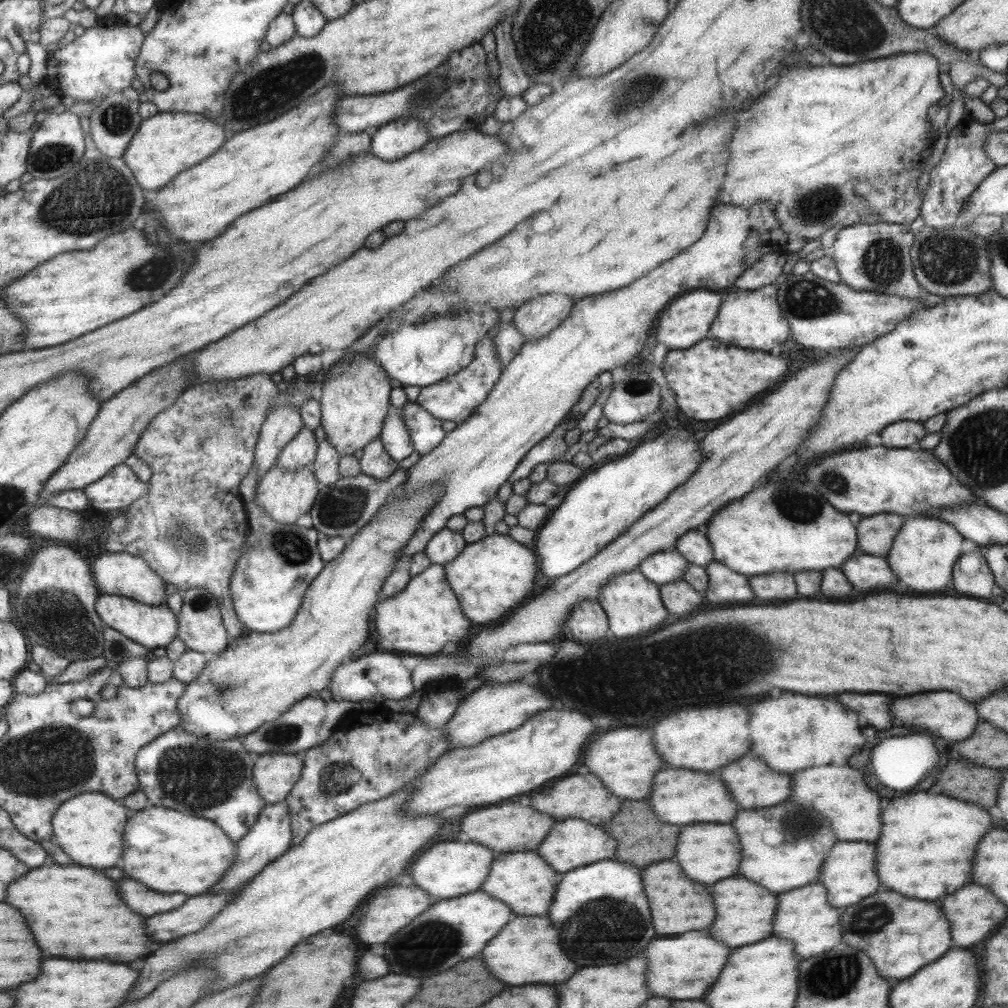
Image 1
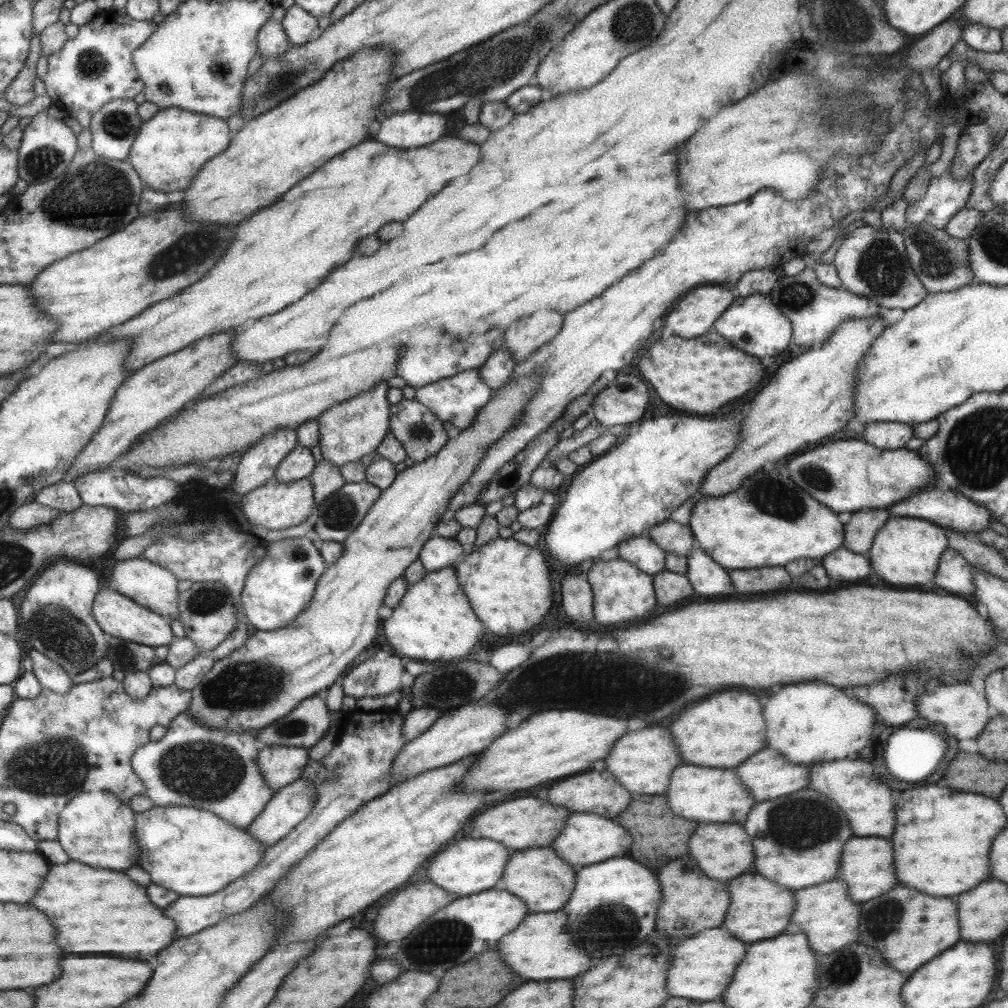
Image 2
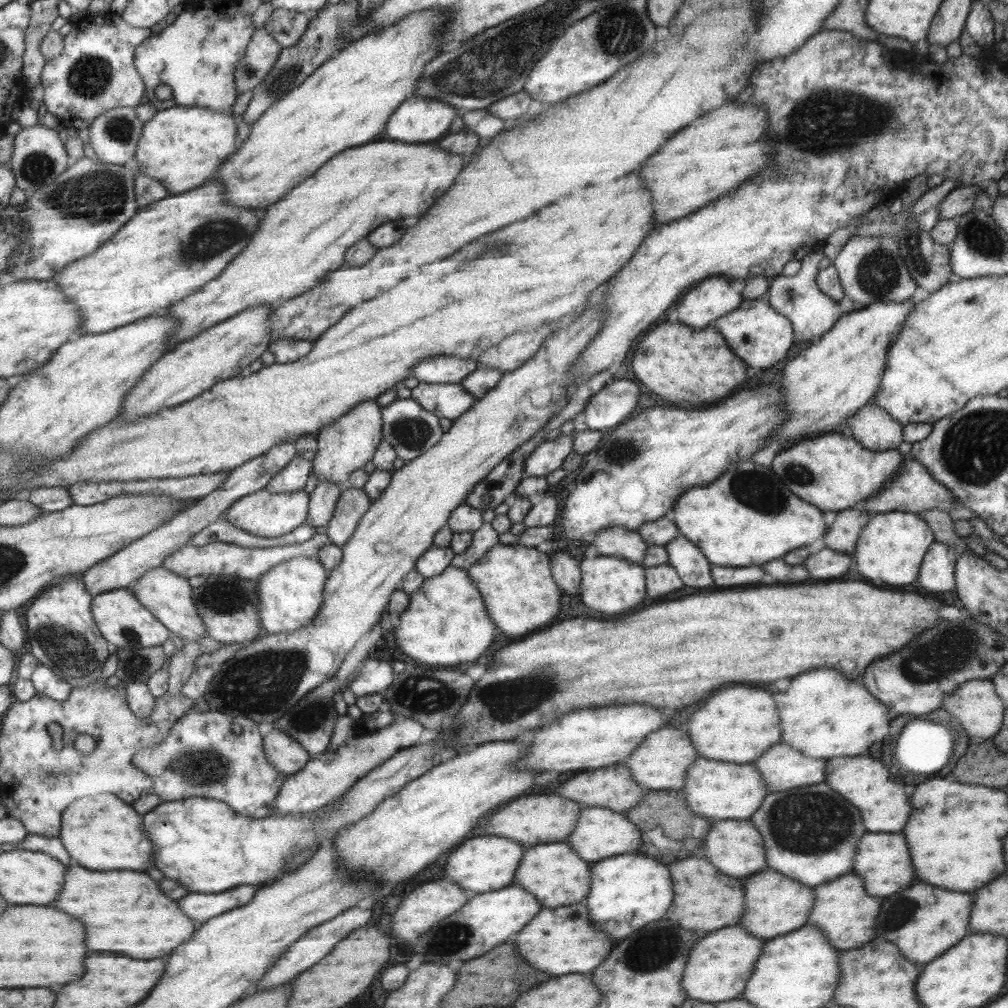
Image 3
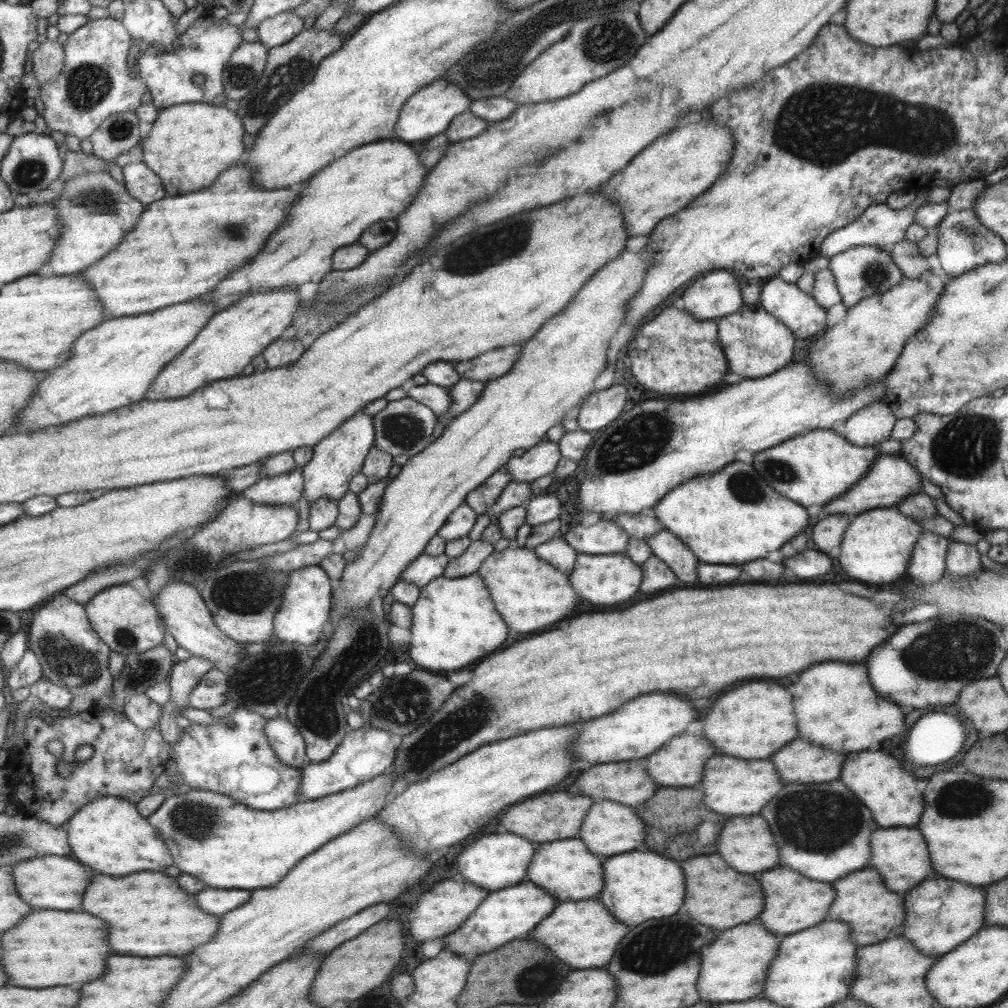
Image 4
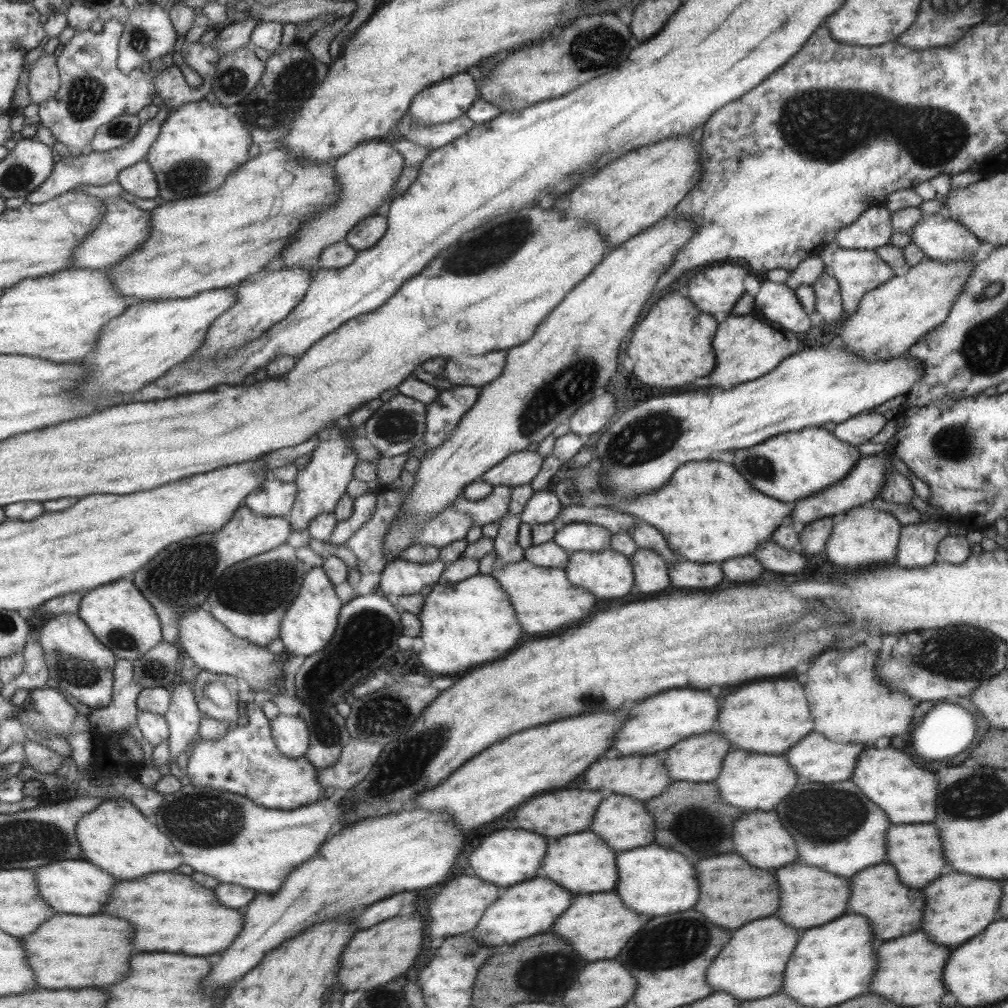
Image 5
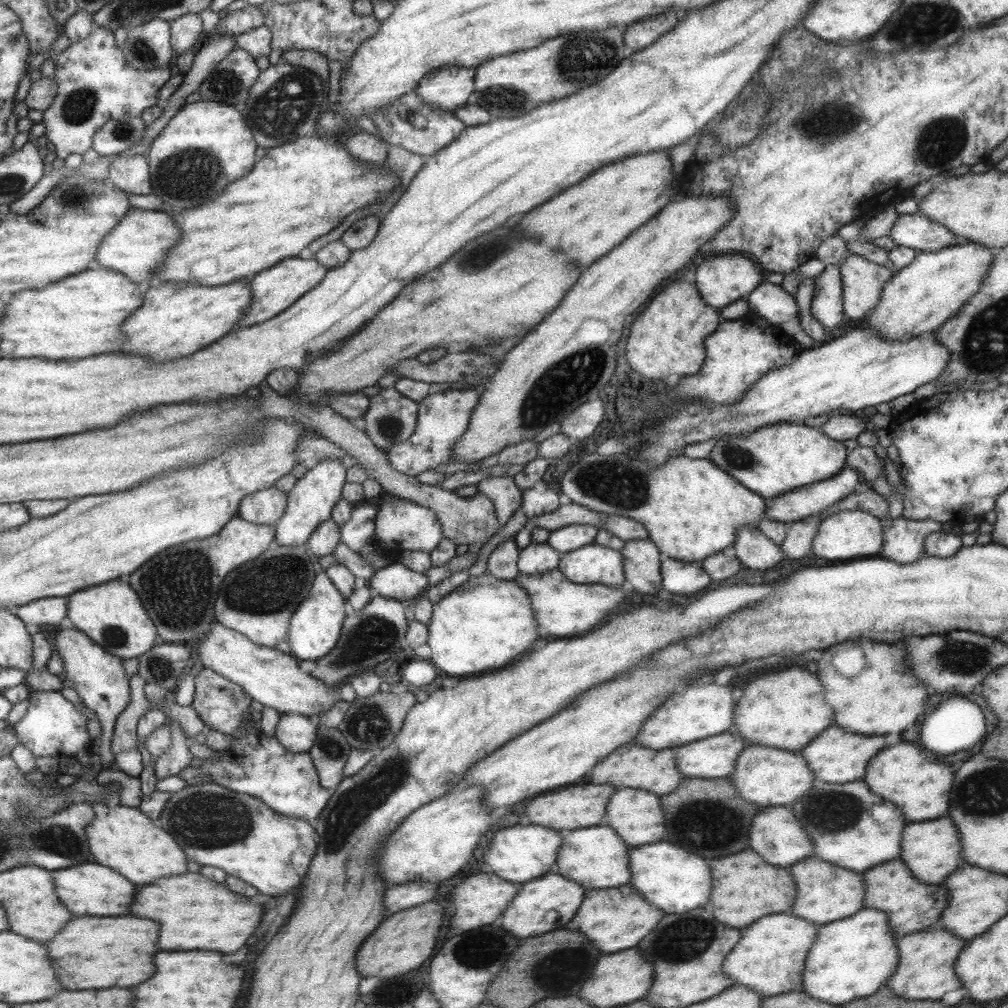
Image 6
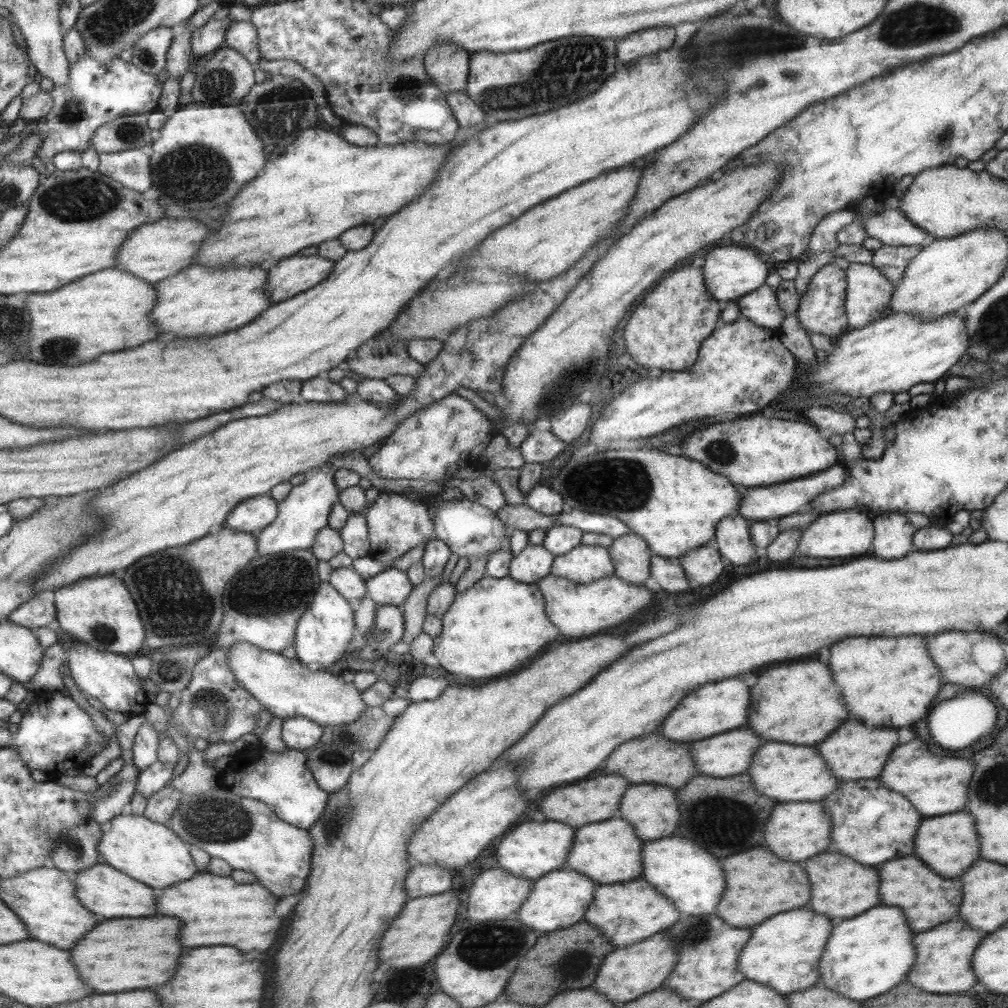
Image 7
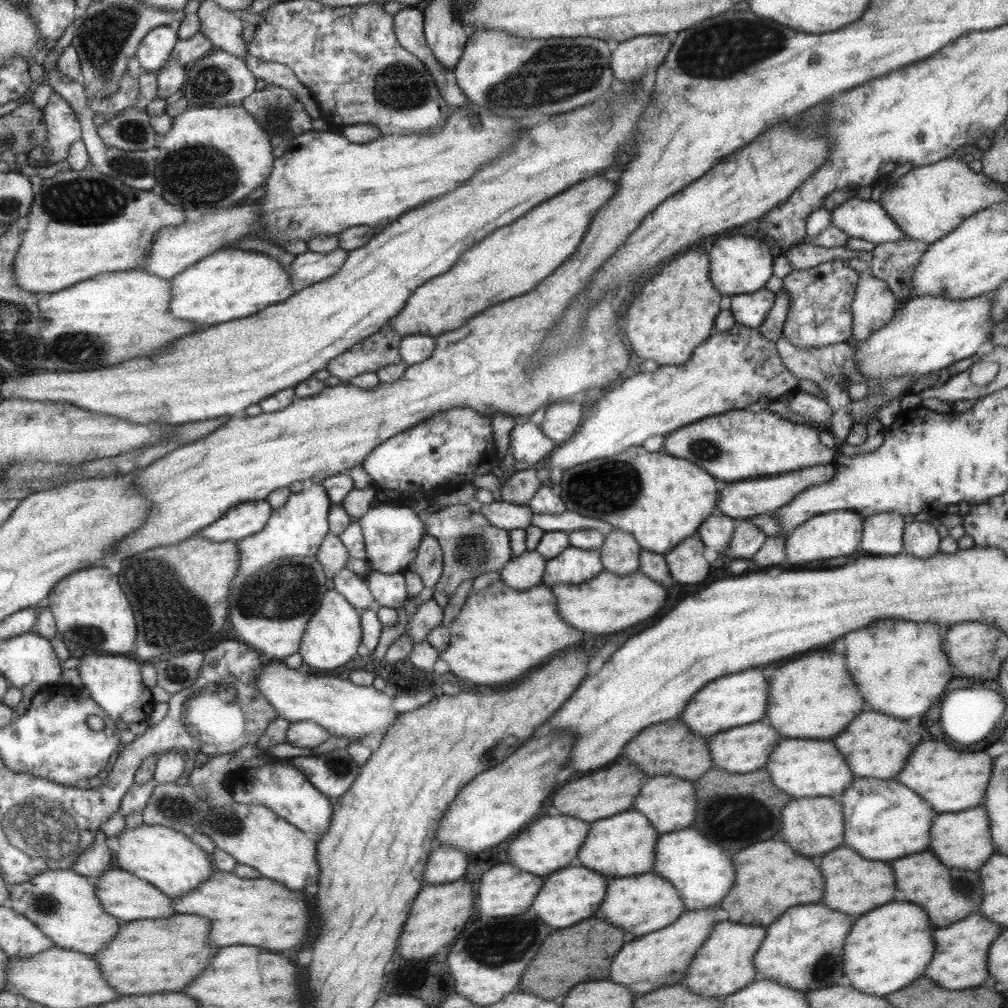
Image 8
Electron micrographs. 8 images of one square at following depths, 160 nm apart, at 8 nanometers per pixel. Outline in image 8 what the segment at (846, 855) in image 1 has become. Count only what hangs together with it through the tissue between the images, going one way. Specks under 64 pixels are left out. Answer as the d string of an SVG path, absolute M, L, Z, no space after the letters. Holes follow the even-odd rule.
M981 805L959 812L937 813L933 817L929 836L932 853L935 853L941 865L947 868L979 870L987 858L994 853L988 814Z

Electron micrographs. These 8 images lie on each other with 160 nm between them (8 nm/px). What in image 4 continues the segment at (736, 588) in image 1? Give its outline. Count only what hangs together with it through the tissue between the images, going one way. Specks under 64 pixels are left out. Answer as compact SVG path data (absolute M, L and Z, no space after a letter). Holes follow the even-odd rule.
M666 529L647 536L644 541L652 550L652 554L665 562L673 572L679 585L697 586L695 568L699 566L700 560L694 557L688 546Z

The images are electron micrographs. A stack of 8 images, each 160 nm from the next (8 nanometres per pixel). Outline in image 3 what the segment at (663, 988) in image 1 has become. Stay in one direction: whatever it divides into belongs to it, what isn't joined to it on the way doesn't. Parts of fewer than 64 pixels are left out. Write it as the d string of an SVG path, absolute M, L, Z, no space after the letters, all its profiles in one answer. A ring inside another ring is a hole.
M725 926L721 930L709 932L689 952L687 966L681 978L683 992L688 998L711 1004L737 999L743 992L743 986L747 984L751 966L755 964L763 943L763 940L751 934L745 934L741 926Z

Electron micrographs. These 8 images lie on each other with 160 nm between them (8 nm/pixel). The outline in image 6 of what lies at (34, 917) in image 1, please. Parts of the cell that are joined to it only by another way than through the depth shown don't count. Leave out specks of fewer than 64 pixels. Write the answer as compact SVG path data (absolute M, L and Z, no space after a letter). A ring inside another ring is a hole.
M187 872L143 886L137 894L133 914L163 924L159 938L163 950L221 950L225 954L235 954L247 946L247 940L259 926L263 906L233 894L225 884L213 882L201 872Z

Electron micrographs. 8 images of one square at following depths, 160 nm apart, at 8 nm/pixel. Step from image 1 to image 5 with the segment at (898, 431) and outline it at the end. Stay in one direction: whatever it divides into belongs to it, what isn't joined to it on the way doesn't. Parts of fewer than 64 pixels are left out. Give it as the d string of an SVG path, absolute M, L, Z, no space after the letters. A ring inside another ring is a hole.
M863 412L837 423L830 433L841 442L857 446L877 434L886 422L882 414Z

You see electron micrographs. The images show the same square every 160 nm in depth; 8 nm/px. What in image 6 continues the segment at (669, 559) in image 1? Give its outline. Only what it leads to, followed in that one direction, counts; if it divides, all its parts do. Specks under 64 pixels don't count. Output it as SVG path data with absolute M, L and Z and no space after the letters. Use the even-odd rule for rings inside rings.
M571 524L549 531L546 543L560 553L593 543L599 528L587 524Z

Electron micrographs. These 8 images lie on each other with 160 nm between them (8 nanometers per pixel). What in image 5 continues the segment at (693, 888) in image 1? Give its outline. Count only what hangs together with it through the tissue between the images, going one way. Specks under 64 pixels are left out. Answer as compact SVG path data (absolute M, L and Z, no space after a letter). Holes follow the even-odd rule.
M719 854L711 858L701 858L695 864L697 878L699 878L699 900L695 904L695 910L699 910L709 922L735 930L741 924L747 924L749 920L769 916L777 910L779 902L779 886L775 882L775 876L767 870L759 870L753 866L747 866L743 858L737 854Z

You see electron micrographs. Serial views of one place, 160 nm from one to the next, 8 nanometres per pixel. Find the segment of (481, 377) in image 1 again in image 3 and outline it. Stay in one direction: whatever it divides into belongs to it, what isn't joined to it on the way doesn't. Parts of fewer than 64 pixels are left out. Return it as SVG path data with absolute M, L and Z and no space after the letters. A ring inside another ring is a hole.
M418 382L418 385L410 389L410 397L438 418L447 418L451 421L461 416L475 402L459 382Z

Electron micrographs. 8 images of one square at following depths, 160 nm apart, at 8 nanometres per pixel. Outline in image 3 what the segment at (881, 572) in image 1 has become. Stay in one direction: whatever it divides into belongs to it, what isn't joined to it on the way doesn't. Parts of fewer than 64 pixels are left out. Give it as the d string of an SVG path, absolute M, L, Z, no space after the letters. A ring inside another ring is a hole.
M824 547L805 558L802 566L807 570L807 575L810 576L811 581L815 581L815 578L827 580L827 578L837 578L841 574L849 576L851 561L851 554L835 552Z

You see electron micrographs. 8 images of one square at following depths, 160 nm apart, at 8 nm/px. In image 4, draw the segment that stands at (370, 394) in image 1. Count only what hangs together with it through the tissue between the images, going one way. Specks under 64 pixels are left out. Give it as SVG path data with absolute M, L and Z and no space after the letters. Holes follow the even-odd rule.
M358 410L312 446L312 457L302 466L303 490L302 494L307 505L313 504L320 496L326 496L331 501L339 499L348 491L351 477L360 472L362 462L367 451L373 446L374 428L372 417Z

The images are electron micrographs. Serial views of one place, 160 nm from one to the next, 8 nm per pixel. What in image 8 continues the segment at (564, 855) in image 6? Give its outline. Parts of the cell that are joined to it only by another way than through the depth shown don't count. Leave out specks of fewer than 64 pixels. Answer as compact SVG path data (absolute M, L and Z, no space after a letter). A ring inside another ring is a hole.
M633 808L611 818L595 820L585 842L579 847L576 863L603 876L624 877L651 872L654 868L657 834L647 817Z

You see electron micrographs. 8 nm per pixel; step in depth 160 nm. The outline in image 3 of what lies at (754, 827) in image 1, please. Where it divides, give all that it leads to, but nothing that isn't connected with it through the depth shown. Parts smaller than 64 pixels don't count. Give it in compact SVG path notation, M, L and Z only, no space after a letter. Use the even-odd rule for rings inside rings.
M825 784L767 792L749 820L765 840L766 868L811 888L852 872L857 842L865 834L855 806Z

